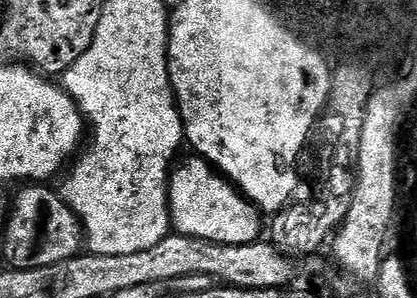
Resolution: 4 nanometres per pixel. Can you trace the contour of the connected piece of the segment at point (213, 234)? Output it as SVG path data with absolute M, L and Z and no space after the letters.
M200 157L192 158L182 158L169 176L169 217L172 230L182 235L193 235L196 239L206 239L208 243L243 245L258 242L262 238L262 212L220 171L210 167Z

